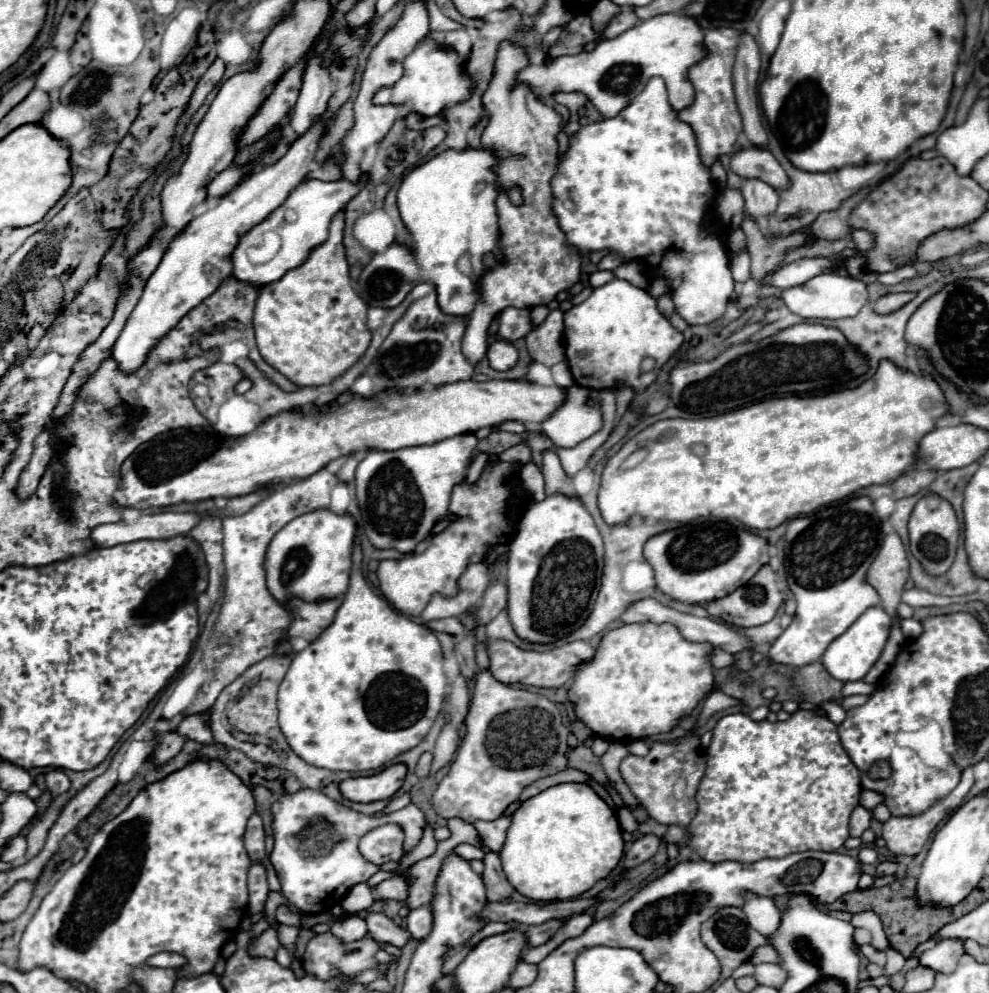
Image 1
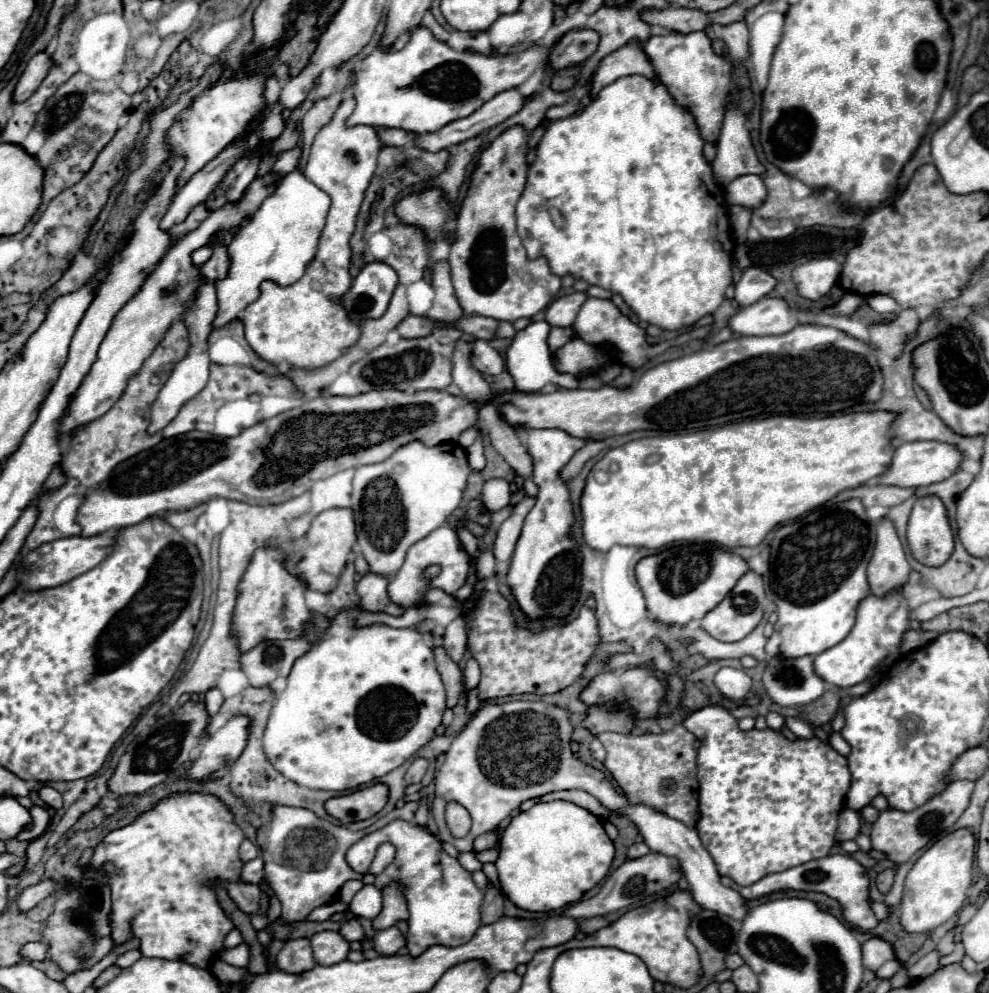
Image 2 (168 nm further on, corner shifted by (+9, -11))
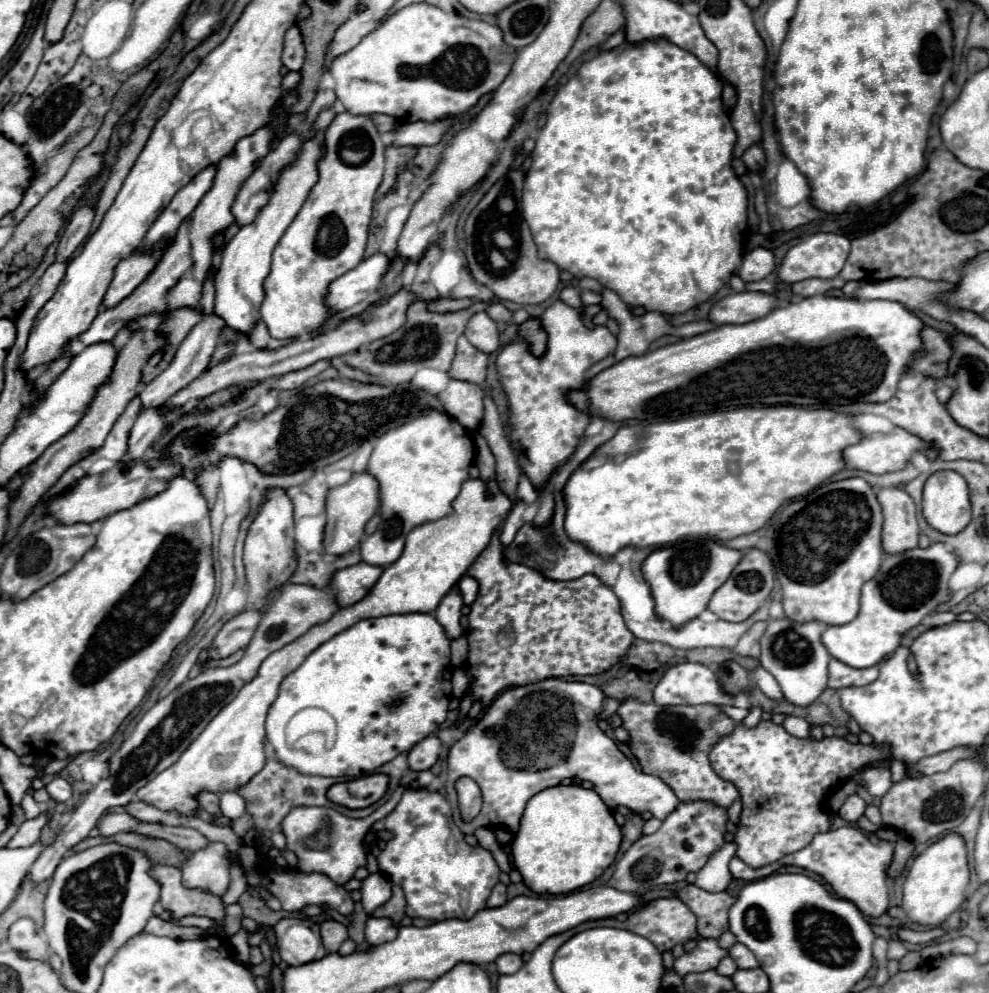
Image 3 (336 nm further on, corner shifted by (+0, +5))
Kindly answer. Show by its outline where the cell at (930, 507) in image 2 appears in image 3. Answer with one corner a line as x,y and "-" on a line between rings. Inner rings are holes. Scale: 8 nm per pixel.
952,470
934,472
924,486
922,514
932,528
944,534
964,530
972,518
966,480

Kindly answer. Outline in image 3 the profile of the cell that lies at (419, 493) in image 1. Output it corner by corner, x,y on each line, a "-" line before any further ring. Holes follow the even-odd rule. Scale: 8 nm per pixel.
430,410
384,432
368,462
368,472
380,482
382,522
374,534
362,540
362,560
382,568
396,562
404,550
404,538
412,528
440,520
440,516
452,512
452,502
460,492
460,484
468,478
472,458
472,434
442,410

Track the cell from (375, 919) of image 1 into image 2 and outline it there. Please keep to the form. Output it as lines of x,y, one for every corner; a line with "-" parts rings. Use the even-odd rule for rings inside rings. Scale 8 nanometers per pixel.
351,918
349,922
345,922
343,928
341,928
341,934
349,942
363,942
365,940
365,932
363,932
363,928
361,928
357,918

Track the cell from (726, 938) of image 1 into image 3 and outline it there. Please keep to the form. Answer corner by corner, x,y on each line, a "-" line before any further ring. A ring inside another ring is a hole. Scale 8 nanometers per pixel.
686,884
678,898
698,916
698,936
718,938
728,930
728,908
732,906
732,896
728,892
706,892
694,884

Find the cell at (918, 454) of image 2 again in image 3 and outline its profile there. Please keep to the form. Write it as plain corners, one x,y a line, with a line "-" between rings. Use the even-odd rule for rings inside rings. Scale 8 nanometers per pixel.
892,428
888,434
870,434
870,436
862,436
862,440
858,444
852,444
848,448
842,450
842,458
844,458
844,468
846,470
864,470
870,474
886,474
886,472
896,472
900,468
906,466
906,462
916,454
916,452
924,452
928,458
936,458
936,452
928,452
928,444
924,444
918,436
912,436
910,432
902,430
902,428

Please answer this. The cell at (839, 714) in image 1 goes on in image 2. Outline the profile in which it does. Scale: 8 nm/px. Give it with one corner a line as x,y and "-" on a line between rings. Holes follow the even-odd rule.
833,732
833,734
829,736
829,744
831,744
839,754
843,754
843,756
847,756
847,754
849,754
849,750
851,750
851,748
849,748
849,744
841,738
841,734
839,734
839,732

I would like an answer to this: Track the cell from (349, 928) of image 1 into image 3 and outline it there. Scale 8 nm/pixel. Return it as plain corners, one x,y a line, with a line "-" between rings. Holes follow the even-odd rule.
326,920
320,924
320,936
322,936
322,944
324,944
326,952
332,954
348,938
348,930
344,924
340,924
336,920

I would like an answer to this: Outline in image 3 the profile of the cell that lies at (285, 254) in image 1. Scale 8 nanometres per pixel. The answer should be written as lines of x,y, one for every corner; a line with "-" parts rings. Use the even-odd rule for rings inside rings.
214,314
210,316
204,316
196,328
192,328
192,332
182,340
180,348
176,350
172,362
168,364
166,370
162,370
152,382
148,382
146,386
140,386
138,390
138,398
142,402
142,410
146,408
158,408
162,406
170,396
174,396
178,390
182,390
184,386
188,386
192,380
196,380
210,364
210,358
212,358
212,352
214,348
220,344
220,330
224,328
224,324
220,324
220,320
216,320

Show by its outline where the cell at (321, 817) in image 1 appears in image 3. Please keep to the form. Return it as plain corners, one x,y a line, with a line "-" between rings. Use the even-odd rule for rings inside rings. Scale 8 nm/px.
398,786
392,796
370,816
366,818
348,818
340,814
334,808
294,808
282,824
282,832
286,834
288,840
288,850
292,850
298,856
298,868
302,872
324,872
332,882
336,884
346,884
356,868
366,866
366,848
364,848
364,838
372,830
372,824
388,816
396,804
400,802
404,788

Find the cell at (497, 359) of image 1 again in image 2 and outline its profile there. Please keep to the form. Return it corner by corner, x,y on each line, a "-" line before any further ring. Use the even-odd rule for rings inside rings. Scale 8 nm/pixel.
475,340
471,362
485,376
499,376
505,370
505,360
501,354
493,350
485,340

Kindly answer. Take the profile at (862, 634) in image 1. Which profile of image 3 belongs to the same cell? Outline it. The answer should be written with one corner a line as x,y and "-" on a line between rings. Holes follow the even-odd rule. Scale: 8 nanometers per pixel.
934,542
928,548
910,548
900,554
886,554
878,574
862,586
860,594
860,612
858,616
842,626
828,626
822,634
822,644
836,660
844,660
844,664
852,668
870,668
890,656
898,646
904,632
918,626
930,612
934,612
940,604
950,600
948,580
958,566
958,558
950,552
942,542

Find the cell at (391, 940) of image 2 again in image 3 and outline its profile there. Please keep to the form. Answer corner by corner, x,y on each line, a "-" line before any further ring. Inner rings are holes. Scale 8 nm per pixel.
370,916
368,924
366,924
366,930
364,930
364,936
366,936
370,946
378,946
378,944
394,940
396,932
398,932
398,928
392,924
392,920

